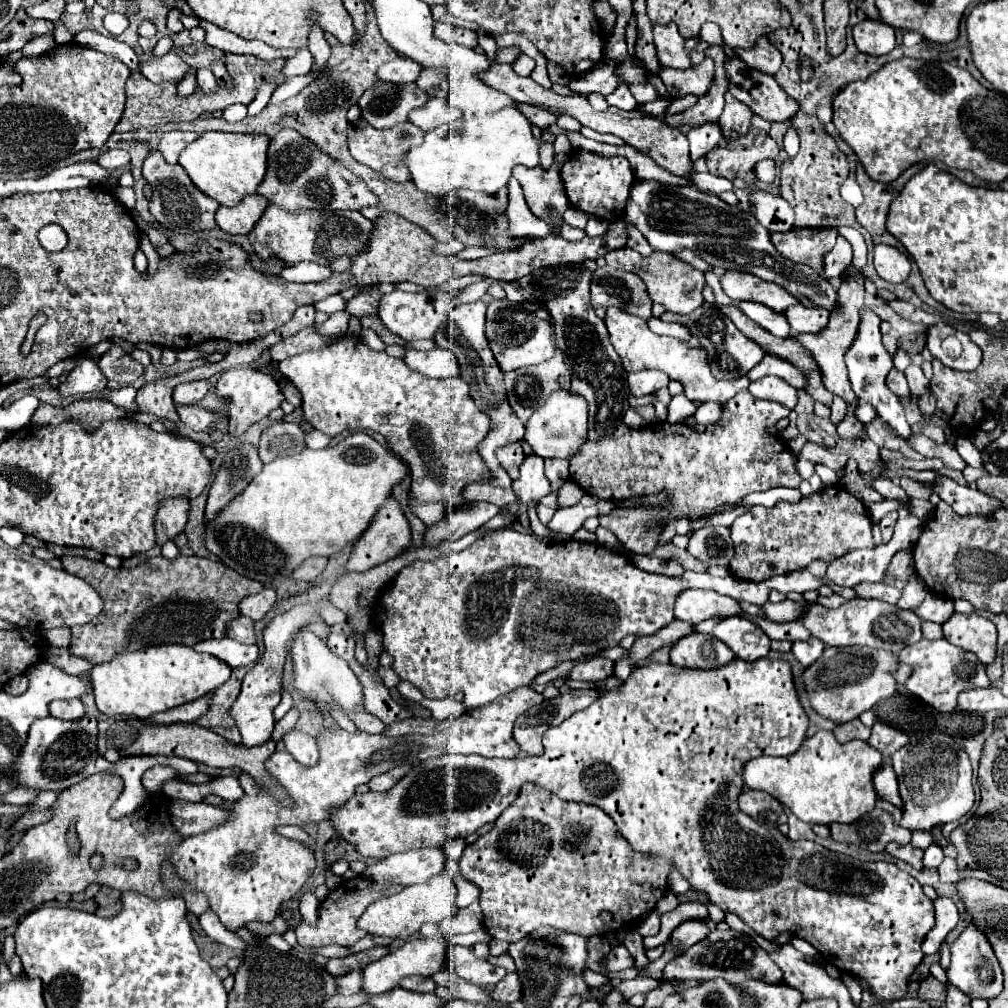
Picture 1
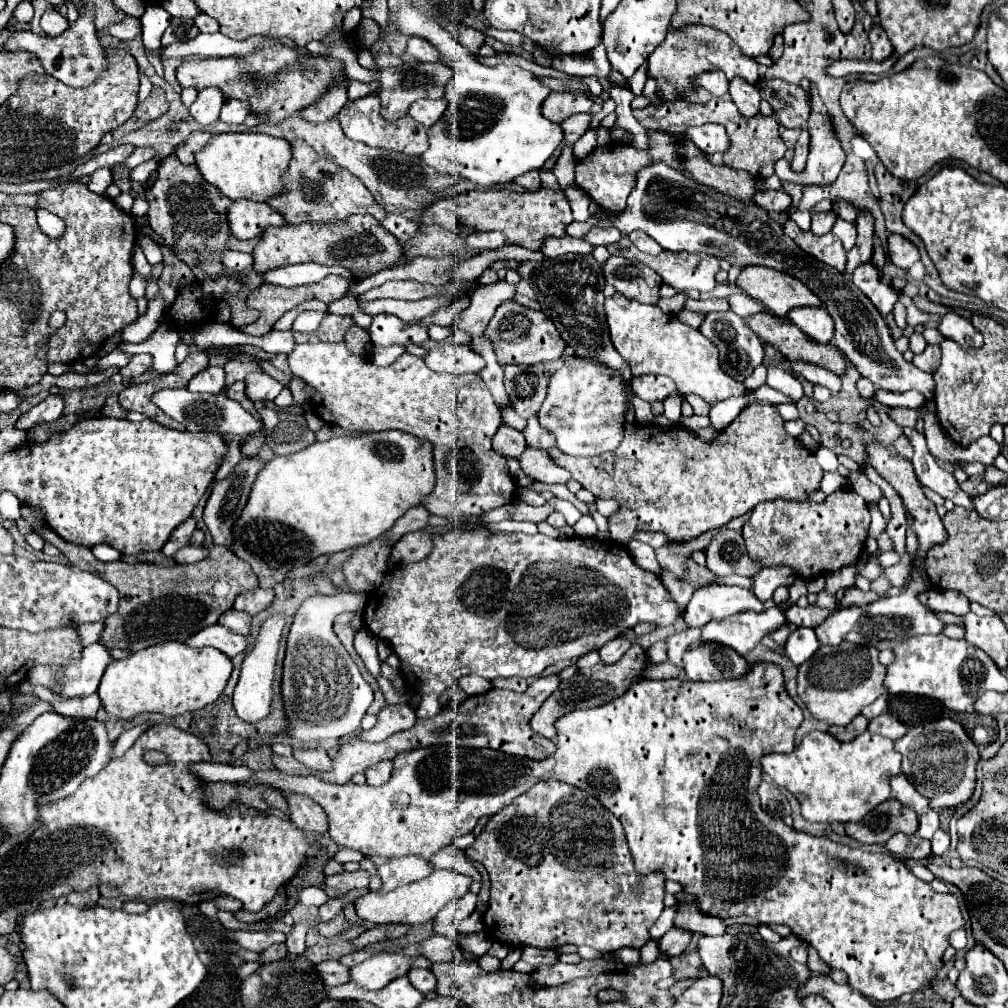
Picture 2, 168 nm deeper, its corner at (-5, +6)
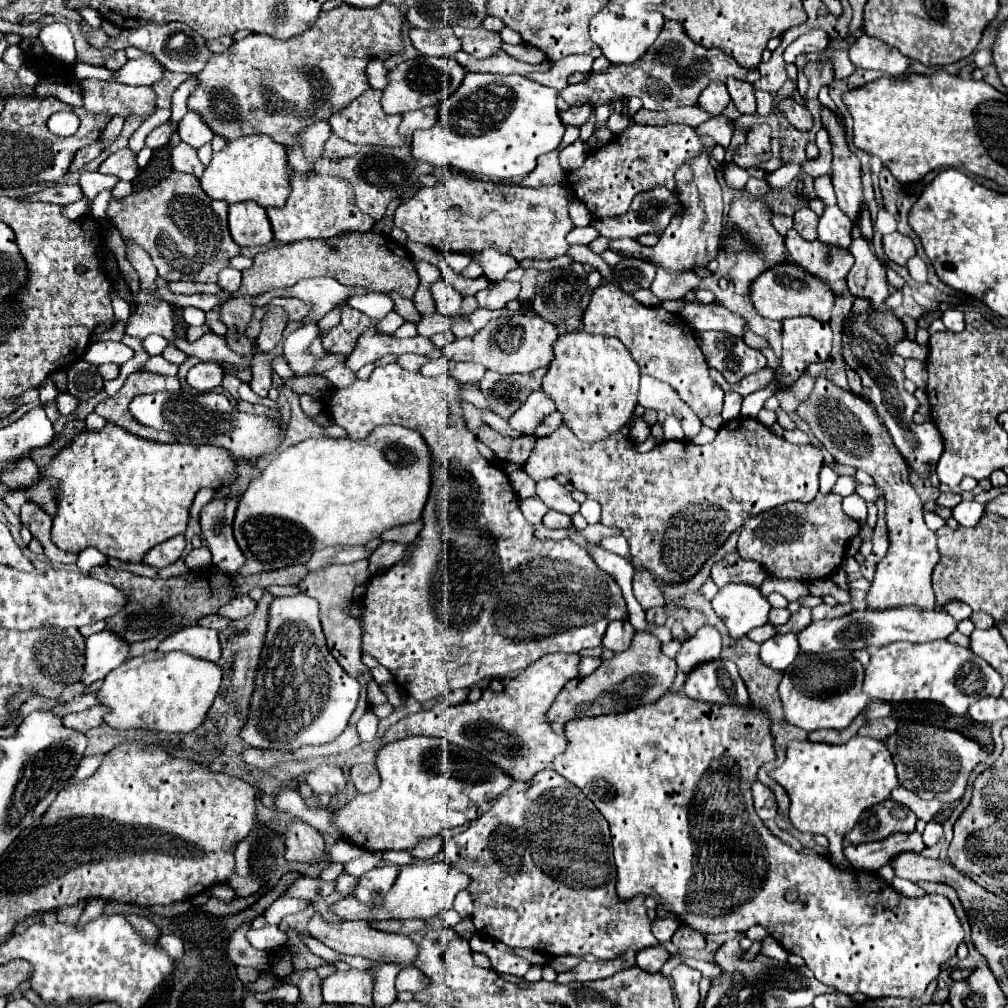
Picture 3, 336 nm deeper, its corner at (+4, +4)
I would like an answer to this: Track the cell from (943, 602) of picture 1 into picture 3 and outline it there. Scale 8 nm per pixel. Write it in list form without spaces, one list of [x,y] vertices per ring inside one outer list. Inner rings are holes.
[[[949,602],[949,604],[945,606],[945,610],[947,610],[957,622],[967,620],[967,618],[971,618],[971,614],[973,614],[973,610],[971,610],[967,604],[963,604],[963,602]]]

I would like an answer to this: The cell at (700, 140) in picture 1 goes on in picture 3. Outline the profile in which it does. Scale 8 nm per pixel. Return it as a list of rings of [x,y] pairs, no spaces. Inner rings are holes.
[[[723,114],[723,116],[717,116],[717,118],[711,118],[711,120],[703,122],[697,128],[697,132],[699,134],[709,134],[717,144],[727,148],[729,142],[731,142],[731,136],[733,136],[733,120]]]

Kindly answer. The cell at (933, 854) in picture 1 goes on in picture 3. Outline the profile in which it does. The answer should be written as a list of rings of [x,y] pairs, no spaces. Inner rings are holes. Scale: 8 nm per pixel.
[[[929,822],[925,832],[923,832],[923,840],[925,840],[925,846],[933,846],[939,842],[939,838],[943,836],[943,826],[937,824],[937,822]]]

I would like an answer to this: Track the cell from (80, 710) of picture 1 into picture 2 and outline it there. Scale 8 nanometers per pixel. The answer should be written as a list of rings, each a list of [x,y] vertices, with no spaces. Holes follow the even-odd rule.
[[[28,680],[18,685],[18,691],[22,693],[34,694],[36,697],[46,700],[52,704],[54,712],[62,714],[62,716],[70,716],[70,718],[94,718],[100,704],[98,694],[86,696],[86,698],[70,698],[70,700],[62,700],[56,692],[48,690],[41,685],[32,685]]]

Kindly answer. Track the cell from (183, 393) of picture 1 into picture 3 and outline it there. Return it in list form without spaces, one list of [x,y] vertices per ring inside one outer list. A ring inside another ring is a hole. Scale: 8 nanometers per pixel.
[[[199,362],[187,374],[187,384],[197,392],[211,392],[221,386],[225,370],[217,362]]]

